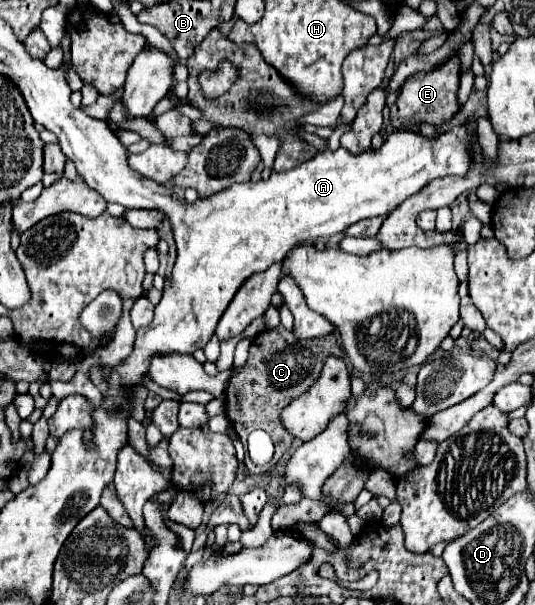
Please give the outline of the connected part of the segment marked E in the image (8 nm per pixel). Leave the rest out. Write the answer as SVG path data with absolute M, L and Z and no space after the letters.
M451 55L445 63L437 65L431 71L417 71L415 75L407 77L401 87L399 99L391 107L391 125L395 129L415 129L419 121L439 125L451 119L459 111L459 101L457 101L459 77L461 77L461 61L457 55Z

